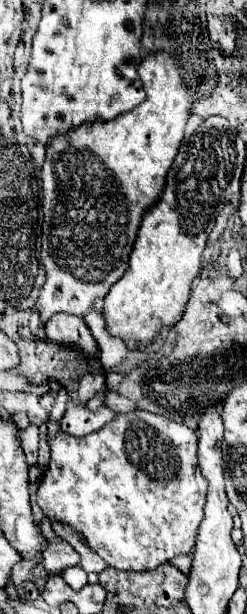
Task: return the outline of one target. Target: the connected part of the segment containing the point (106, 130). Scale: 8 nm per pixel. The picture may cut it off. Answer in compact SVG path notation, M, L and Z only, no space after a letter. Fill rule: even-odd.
M165 51L147 53L137 65L137 73L141 75L147 93L143 103L125 115L117 115L117 119L109 119L109 123L81 123L77 131L57 135L45 151L45 163L41 169L45 213L41 225L41 261L47 281L37 299L41 325L45 325L45 321L57 311L83 317L97 297L105 297L109 293L111 285L119 281L127 269L127 259L143 213L157 201L165 187L165 177L181 145L193 103L173 55Z

